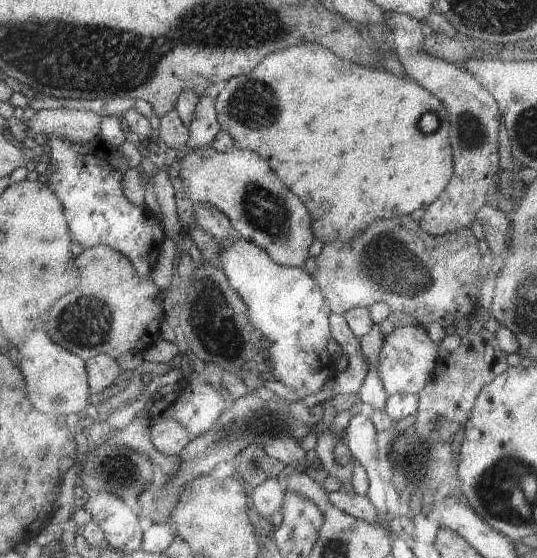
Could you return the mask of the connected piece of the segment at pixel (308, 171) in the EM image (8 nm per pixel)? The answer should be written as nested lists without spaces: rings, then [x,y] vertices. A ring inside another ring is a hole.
[[[320,43],[300,44],[300,46],[294,46],[288,50],[270,54],[270,58],[266,58],[266,62],[262,62],[262,66],[258,66],[254,70],[254,74],[246,74],[246,76],[233,78],[230,82],[226,82],[215,99],[221,130],[225,130],[233,138],[235,149],[258,154],[272,166],[272,170],[276,174],[280,172],[282,182],[286,182],[286,186],[290,186],[290,190],[294,190],[294,194],[298,194],[302,198],[302,202],[306,202],[306,208],[310,210],[310,217],[313,219],[315,239],[323,246],[350,244],[351,241],[360,240],[362,234],[365,234],[365,231],[370,229],[370,226],[373,226],[376,221],[406,216],[420,209],[427,210],[431,205],[434,205],[434,202],[438,201],[438,198],[442,197],[455,176],[447,106],[414,79],[398,78],[394,74],[390,76],[390,71],[386,72],[387,68],[382,66],[380,68],[382,70],[374,67],[364,68],[364,66],[358,66],[354,62],[342,60]]]

